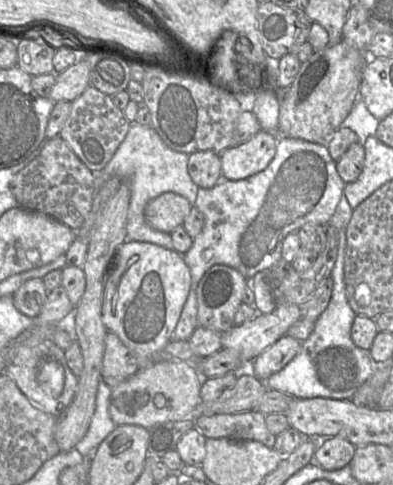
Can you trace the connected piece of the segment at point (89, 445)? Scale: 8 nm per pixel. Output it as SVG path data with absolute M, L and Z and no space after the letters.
M101 380L96 397L96 408L90 426L84 437L76 444L75 449L92 461L99 444L115 429L116 424L109 413L111 388Z

